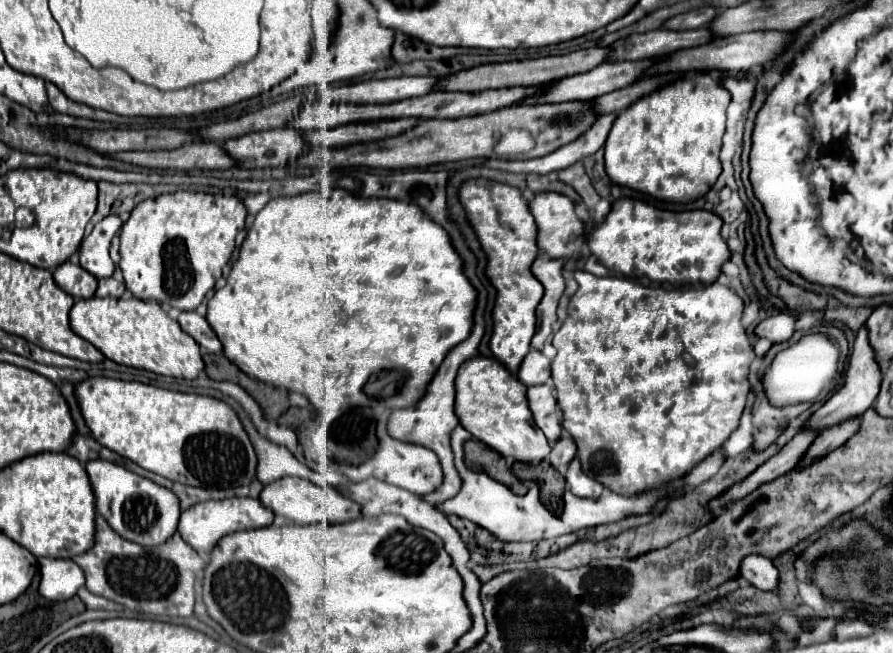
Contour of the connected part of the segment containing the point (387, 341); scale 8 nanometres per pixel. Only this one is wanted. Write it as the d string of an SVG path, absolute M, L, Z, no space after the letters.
M334 188L328 194L306 192L298 196L272 198L254 216L246 240L240 246L240 256L226 278L226 286L216 290L216 294L208 302L206 320L216 332L218 340L222 342L224 356L232 364L236 364L244 374L278 388L286 388L288 392L304 394L320 412L320 418L326 418L326 416L338 416L346 408L358 408L358 406L364 408L384 406L392 410L414 406L414 402L418 402L418 398L422 398L422 394L426 392L426 382L430 382L442 358L456 346L456 342L462 342L462 338L470 334L470 310L474 310L474 306L476 306L476 292L462 274L460 256L450 244L448 234L442 232L440 226L434 226L434 222L430 222L430 218L426 218L426 214L418 210L418 206L386 198L360 198L342 188Z

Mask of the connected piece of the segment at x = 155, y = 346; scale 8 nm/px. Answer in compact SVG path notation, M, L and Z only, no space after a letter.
M98 296L78 300L70 310L70 328L74 334L96 346L108 360L124 366L172 378L196 378L204 372L198 344L190 336L182 334L178 322L172 320L158 302Z

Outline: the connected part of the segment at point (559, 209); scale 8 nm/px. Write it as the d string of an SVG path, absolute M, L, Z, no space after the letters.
M540 192L536 194L530 202L530 212L534 214L536 228L538 228L538 248L540 254L546 258L578 258L580 256L580 246L584 244L584 224L574 212L574 204L568 196L558 194L558 192Z

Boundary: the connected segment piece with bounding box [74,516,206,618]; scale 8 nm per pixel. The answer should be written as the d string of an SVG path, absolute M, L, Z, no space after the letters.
M96 516L94 546L74 558L86 574L86 588L92 594L114 600L130 610L154 616L192 616L194 610L194 574L204 570L206 562L176 532L162 546L142 548L120 538L102 516Z

